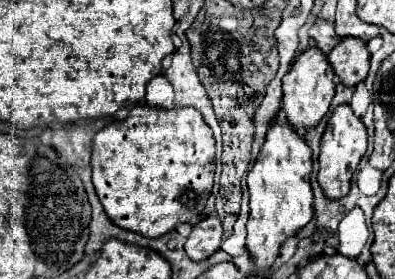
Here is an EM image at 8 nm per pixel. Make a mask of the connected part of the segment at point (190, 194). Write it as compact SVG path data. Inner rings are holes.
M135 104L125 120L111 122L93 138L93 186L105 212L117 226L143 234L147 238L163 236L171 232L179 222L191 222L191 218L203 212L213 186L213 162L213 132L209 130L209 126L205 126L201 112L189 106L165 110L149 104Z

